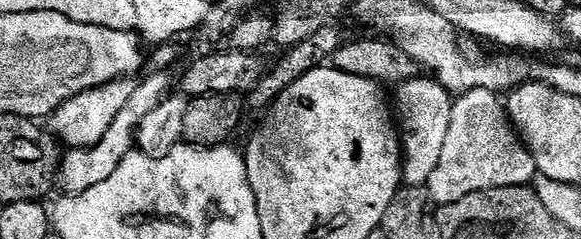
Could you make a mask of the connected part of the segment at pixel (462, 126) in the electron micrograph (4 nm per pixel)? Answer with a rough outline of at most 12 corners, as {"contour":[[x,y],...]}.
{"contour":[[454,99],[434,205],[529,186],[535,158],[506,101]]}

